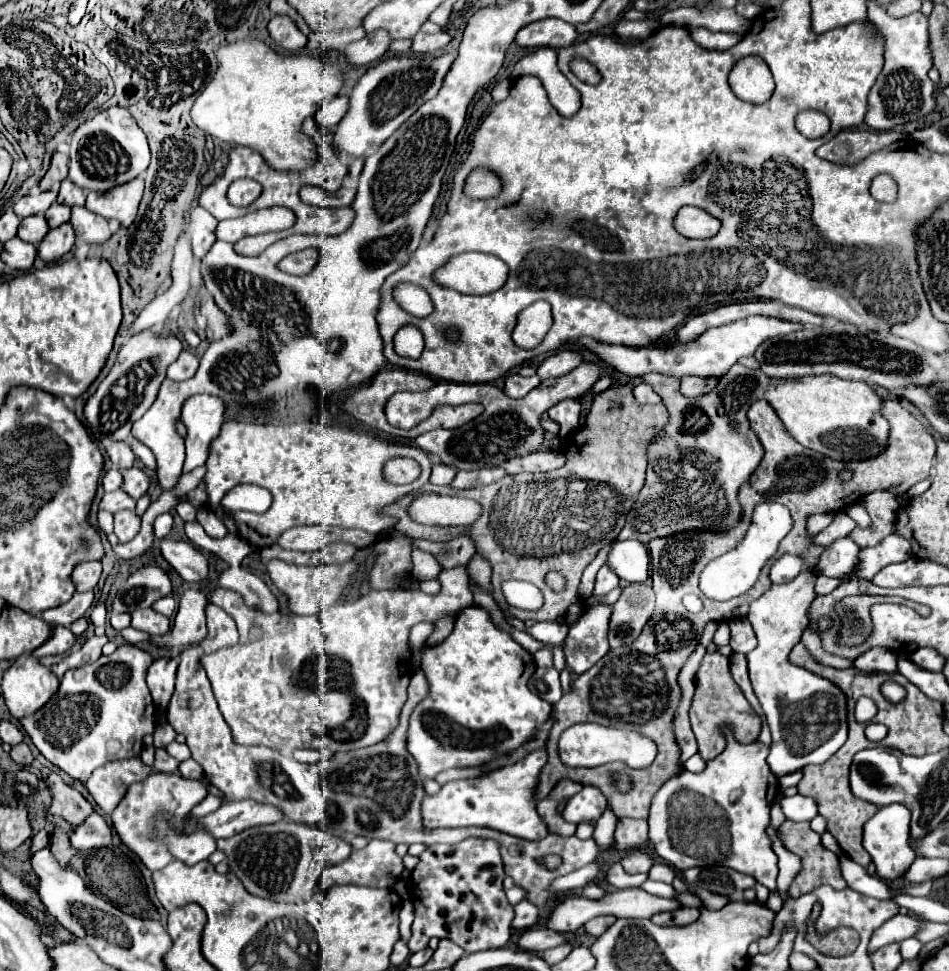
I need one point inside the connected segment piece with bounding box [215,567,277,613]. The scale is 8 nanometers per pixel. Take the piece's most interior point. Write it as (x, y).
(256, 594)

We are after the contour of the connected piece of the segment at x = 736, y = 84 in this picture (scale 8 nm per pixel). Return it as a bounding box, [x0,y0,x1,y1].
[729,57,773,103]

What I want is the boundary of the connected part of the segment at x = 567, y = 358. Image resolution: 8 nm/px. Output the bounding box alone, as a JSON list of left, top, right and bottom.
[537,349,583,379]

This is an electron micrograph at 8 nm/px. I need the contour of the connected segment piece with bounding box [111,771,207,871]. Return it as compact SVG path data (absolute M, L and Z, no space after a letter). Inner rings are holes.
M151 773L145 781L135 783L127 789L123 801L117 805L117 809L111 815L113 827L119 835L119 839L143 861L143 865L149 871L159 871L165 865L173 861L173 855L167 847L165 841L155 841L153 839L153 821L159 813L167 813L171 825L181 825L189 815L191 809L201 803L207 797L207 789L201 785L201 781L185 779L179 773Z

